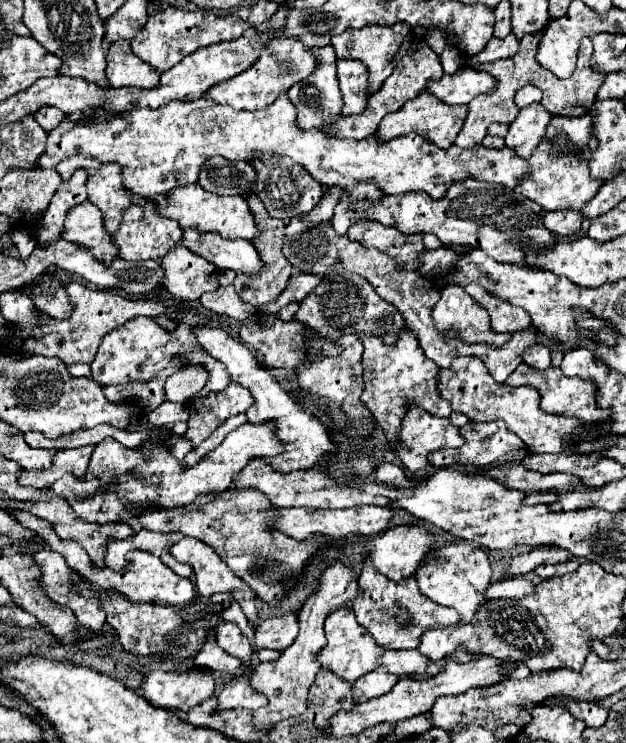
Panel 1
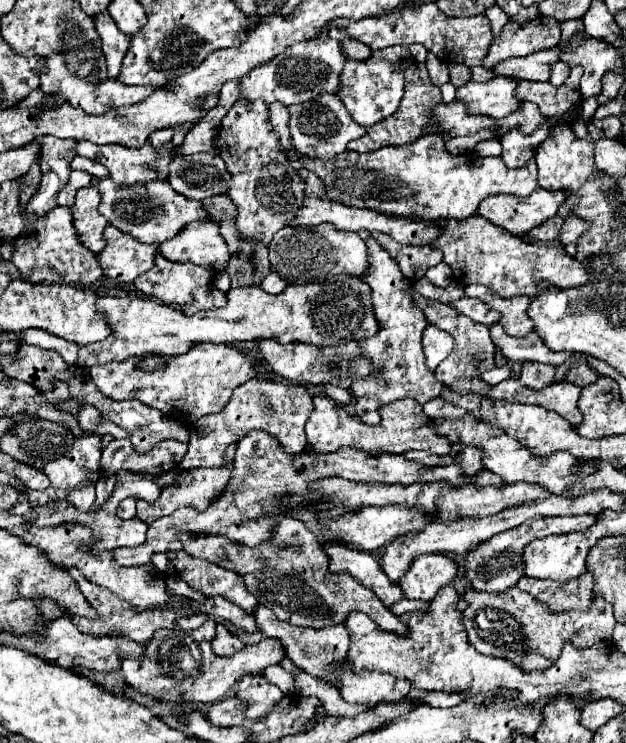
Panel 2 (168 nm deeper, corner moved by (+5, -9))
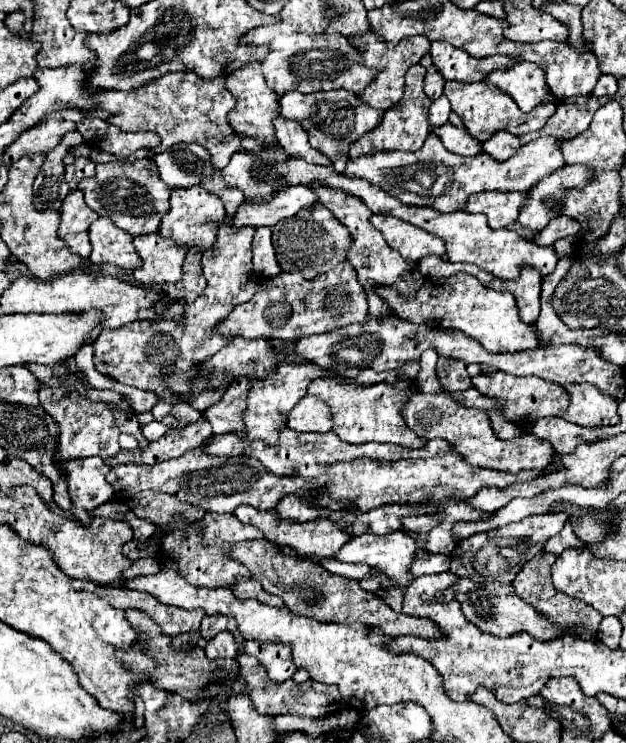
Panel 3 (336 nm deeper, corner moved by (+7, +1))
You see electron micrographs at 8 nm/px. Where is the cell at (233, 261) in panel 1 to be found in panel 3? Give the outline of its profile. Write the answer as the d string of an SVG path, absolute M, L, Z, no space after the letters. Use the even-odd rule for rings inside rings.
M194 186L194 188L174 188L172 196L170 196L170 210L166 212L166 216L160 222L160 236L168 238L172 242L178 242L178 246L186 246L186 248L194 248L206 252L214 246L216 242L216 226L212 226L212 218L224 218L226 210L220 202L220 198L208 194L202 186Z

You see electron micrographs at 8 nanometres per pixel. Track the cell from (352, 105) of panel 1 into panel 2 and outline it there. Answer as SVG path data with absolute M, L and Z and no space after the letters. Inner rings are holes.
M390 46L372 52L368 60L348 60L342 70L342 88L338 92L354 122L370 128L376 122L392 116L404 96L404 70L414 62L408 46Z

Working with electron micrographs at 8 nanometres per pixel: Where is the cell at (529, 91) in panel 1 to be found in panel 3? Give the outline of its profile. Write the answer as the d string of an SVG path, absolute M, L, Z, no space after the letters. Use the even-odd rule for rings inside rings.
M446 82L446 88L444 88L444 94L448 96L450 104L452 104L452 110L462 118L466 130L470 130L470 134L480 140L480 142L486 142L492 134L500 132L500 130L508 130L516 136L520 134L526 134L526 132L532 132L532 130L540 130L546 120L554 114L556 110L556 104L558 100L552 100L552 102L544 102L544 106L536 106L536 110L524 114L516 102L512 98L508 98L508 94L500 92L498 88L494 86L486 86L484 82L474 82L474 84L464 84L464 82Z

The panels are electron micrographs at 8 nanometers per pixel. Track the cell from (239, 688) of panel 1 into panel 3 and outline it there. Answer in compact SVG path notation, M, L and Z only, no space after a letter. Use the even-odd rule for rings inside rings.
M246 642L244 652L248 656L258 658L260 664L264 664L268 678L274 682L284 682L288 680L296 666L290 660L290 648L284 644L262 644L262 642Z

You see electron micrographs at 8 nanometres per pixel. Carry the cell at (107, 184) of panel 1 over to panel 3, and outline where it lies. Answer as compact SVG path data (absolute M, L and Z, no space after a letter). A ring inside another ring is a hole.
M72 190L68 198L64 198L60 212L62 212L62 222L58 230L60 236L66 240L74 254L88 258L90 256L88 226L94 220L98 220L98 214L94 210L88 210L88 204L84 202L84 194L80 194L80 190Z

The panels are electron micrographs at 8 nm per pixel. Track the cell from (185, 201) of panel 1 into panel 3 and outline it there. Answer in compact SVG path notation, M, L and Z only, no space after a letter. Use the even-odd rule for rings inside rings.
M148 158L136 162L98 164L96 176L82 180L78 190L84 192L86 204L98 212L98 216L108 216L118 228L132 236L158 232L160 220L170 206L170 188L160 180L156 162Z

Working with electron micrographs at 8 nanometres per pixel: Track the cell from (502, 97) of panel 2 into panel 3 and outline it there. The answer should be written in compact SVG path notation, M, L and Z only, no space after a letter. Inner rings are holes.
M520 62L508 70L494 70L482 82L488 82L504 94L512 96L522 112L530 112L540 102L554 98L548 90L544 70L532 62Z

